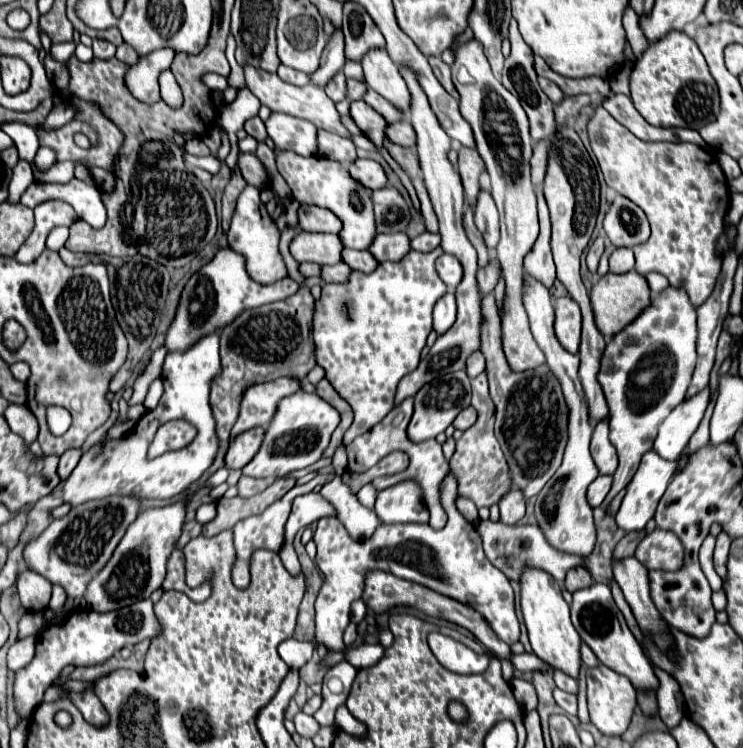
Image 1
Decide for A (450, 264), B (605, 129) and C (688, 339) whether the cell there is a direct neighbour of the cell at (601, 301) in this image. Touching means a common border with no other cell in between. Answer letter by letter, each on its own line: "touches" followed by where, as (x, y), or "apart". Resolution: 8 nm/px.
A: apart
B: touches (639, 272)
C: touches (630, 319)

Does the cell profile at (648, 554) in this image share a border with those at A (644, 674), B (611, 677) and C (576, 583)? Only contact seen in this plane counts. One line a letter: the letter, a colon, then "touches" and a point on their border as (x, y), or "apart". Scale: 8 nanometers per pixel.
A: apart
B: apart
C: apart

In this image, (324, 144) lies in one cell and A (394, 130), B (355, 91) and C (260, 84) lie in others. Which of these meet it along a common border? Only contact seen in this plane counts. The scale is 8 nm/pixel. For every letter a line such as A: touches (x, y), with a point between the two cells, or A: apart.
A: apart
B: apart
C: touches (333, 132)

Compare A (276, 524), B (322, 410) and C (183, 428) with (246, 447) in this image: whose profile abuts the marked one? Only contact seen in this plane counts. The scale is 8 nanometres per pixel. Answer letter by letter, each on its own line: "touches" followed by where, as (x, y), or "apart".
A: apart
B: touches (256, 449)
C: apart

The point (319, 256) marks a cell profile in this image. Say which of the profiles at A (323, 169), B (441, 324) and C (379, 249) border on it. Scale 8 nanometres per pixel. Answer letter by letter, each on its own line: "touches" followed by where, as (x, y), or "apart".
A: touches (340, 241)
B: apart
C: apart

